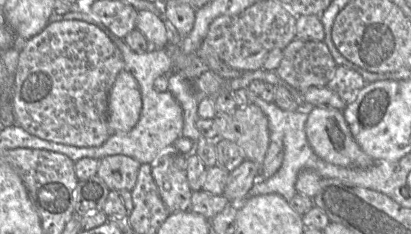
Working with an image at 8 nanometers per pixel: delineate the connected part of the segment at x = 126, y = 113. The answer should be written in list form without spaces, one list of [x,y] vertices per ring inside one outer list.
[[[124,69],[116,77],[109,92],[108,124],[111,133],[131,131],[139,121],[142,97],[137,80]]]

